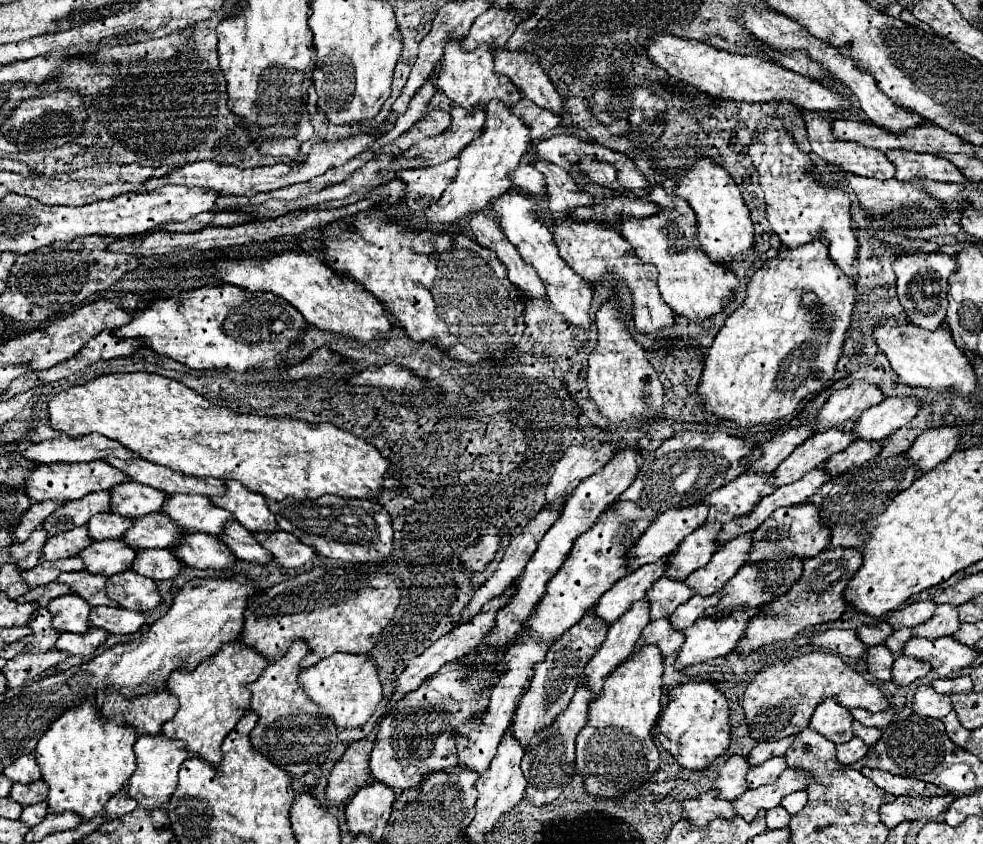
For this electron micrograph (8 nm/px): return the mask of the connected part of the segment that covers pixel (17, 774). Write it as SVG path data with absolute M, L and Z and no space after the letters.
M32 753L22 755L22 757L16 759L12 765L8 765L8 767L4 769L4 775L10 777L12 781L16 781L16 783L32 783L32 781L38 781L38 779L42 777Z

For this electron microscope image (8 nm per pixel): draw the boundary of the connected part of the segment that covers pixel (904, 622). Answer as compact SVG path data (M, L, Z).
M916 601L916 603L910 603L898 611L894 611L892 615L888 615L888 623L894 627L894 629L902 629L902 627L916 627L924 621L928 621L936 611L936 603L932 601Z

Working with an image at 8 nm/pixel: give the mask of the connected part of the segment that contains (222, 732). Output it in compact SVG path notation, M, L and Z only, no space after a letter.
M236 639L224 643L214 655L192 671L178 667L168 679L168 689L180 699L180 709L174 719L164 723L162 733L166 737L184 741L190 755L200 755L202 759L218 765L222 759L220 745L224 737L232 731L232 727L236 727L238 719L248 709L248 683L256 681L268 663L270 661L256 647L246 647L240 639Z

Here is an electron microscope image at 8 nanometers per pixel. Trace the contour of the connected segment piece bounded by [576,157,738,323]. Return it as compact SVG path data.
M580 157L576 161L578 169L596 185L616 189L620 195L626 197L640 197L650 203L654 203L660 211L656 215L634 219L630 215L624 215L620 221L620 233L628 239L636 255L644 259L646 263L654 263L658 267L658 287L662 293L662 299L670 305L674 313L680 313L694 323L700 323L716 313L720 313L728 301L732 299L732 289L738 285L736 275L720 263L714 263L702 249L700 241L696 239L696 215L692 215L692 209L688 207L686 199L668 195L662 185L652 183L650 187L636 189L636 191L624 191L618 187L616 173L618 169L610 163L602 163L592 157Z

